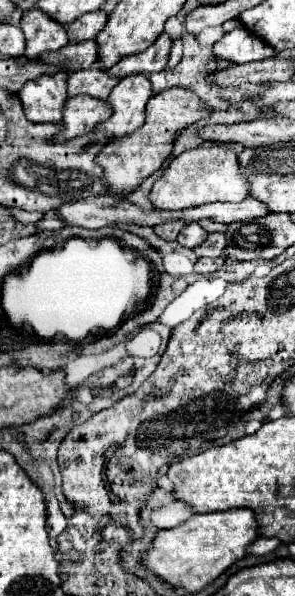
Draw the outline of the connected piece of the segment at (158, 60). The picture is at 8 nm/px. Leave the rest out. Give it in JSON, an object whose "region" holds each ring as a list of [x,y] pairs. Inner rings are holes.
{"region":[[[164,32],[150,48],[146,48],[144,52],[132,54],[122,58],[116,66],[112,66],[108,70],[110,78],[126,78],[130,74],[150,74],[150,72],[160,72],[166,68],[168,56],[170,56],[170,46],[172,40],[170,36]]]}

